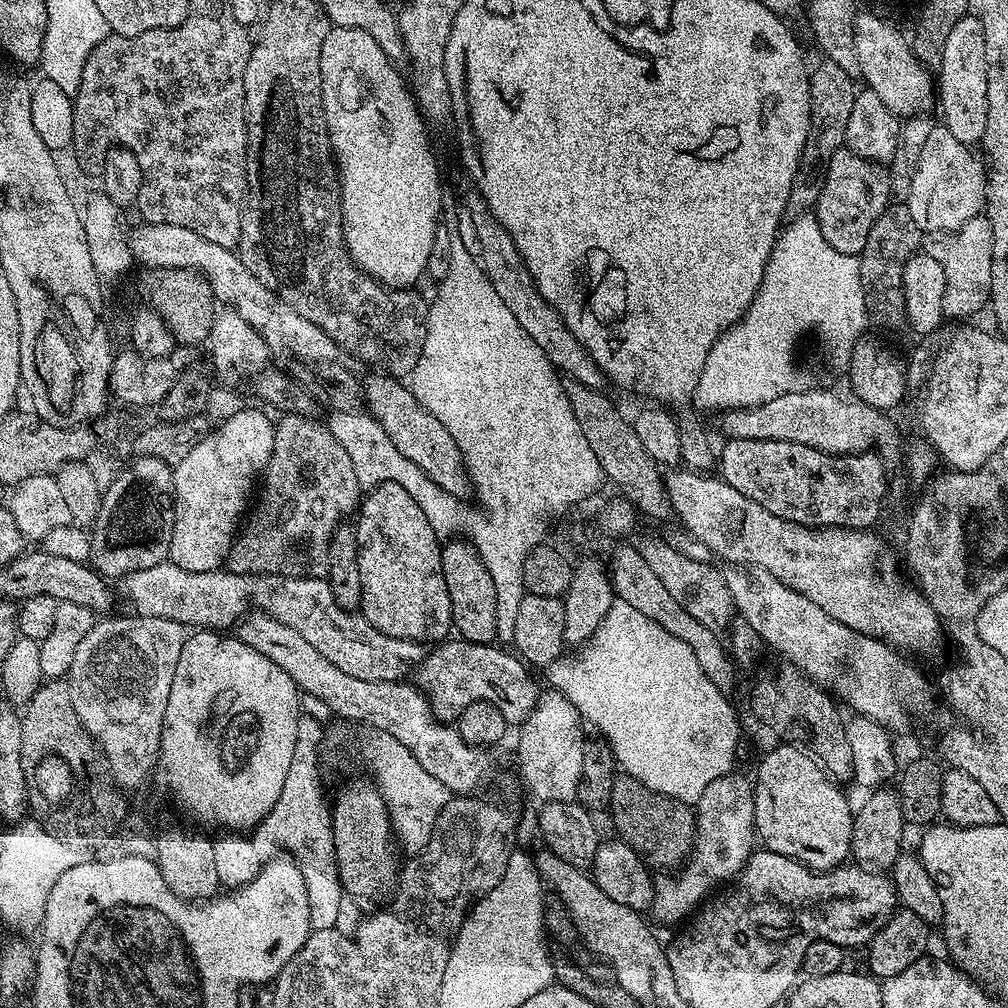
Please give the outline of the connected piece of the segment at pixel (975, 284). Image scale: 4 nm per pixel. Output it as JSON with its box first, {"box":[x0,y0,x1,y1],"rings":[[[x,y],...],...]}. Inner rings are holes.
{"box":[923,216,992,317],"rings":[[[987,216],[970,218],[954,232],[930,232],[923,237],[923,251],[935,258],[946,273],[946,298],[942,298],[945,317],[972,316],[985,311],[992,291],[990,290],[990,262],[992,261],[992,231]]]}

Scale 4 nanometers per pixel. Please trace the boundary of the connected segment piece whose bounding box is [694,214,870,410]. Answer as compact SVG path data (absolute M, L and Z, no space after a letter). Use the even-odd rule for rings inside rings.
M815 215L799 216L779 233L762 286L744 317L714 342L706 366L702 366L694 400L704 408L719 410L770 402L770 398L793 391L789 357L792 332L818 326L832 340L832 352L844 356L844 352L852 352L869 324L859 259L840 254L826 242Z

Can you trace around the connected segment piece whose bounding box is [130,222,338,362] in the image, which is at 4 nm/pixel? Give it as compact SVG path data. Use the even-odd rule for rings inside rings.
M141 223L136 237L130 240L130 247L135 263L149 268L186 268L198 270L199 275L208 280L212 294L217 301L236 312L253 328L268 347L273 357L281 356L284 360L334 360L338 356L338 346L314 322L302 318L298 310L291 308L285 300L271 292L240 261L233 249L218 246L218 242L206 242L202 234L186 230L186 226L169 224Z

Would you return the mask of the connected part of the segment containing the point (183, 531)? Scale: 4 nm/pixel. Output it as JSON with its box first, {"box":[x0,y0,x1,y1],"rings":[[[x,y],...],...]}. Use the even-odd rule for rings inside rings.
{"box":[170,408,274,571],"rings":[[[244,408],[226,417],[221,424],[217,423],[174,468],[176,517],[172,520],[170,553],[173,563],[187,571],[214,571],[225,567],[228,551],[234,547],[242,517],[249,507],[248,495],[251,492],[253,495],[254,485],[268,465],[274,446],[273,427],[273,421],[268,421],[258,409]]]}

